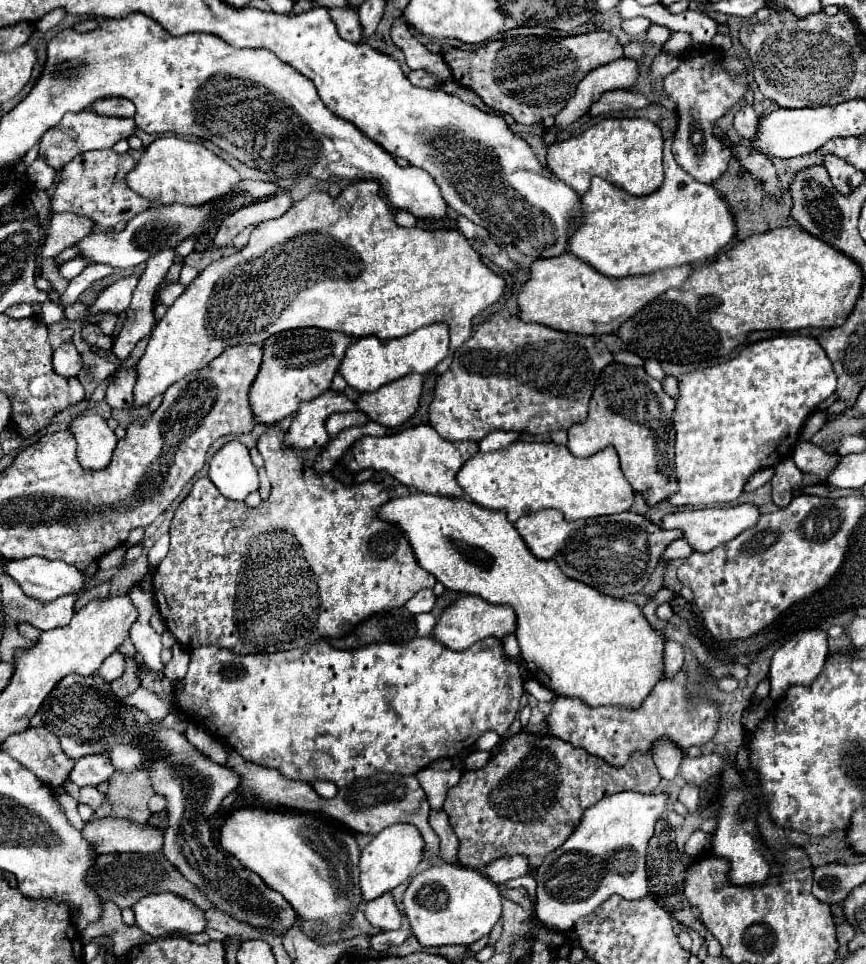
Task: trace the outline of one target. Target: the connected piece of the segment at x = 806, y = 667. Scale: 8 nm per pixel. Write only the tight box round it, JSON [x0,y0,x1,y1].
[770,625,828,699]

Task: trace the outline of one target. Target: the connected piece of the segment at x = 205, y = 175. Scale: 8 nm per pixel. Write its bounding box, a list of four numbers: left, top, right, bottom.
[126,137,238,207]

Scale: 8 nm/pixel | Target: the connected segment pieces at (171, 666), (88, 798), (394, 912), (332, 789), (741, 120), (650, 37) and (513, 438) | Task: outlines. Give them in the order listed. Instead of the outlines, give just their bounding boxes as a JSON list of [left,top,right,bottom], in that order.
[[164,645,190,683],[80,787,104,809],[364,893,402,931],[312,781,338,799],[734,105,758,139],[644,25,674,45],[478,431,522,451]]

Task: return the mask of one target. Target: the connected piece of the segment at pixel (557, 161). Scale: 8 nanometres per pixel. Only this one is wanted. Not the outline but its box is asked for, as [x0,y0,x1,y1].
[546,119,664,195]

